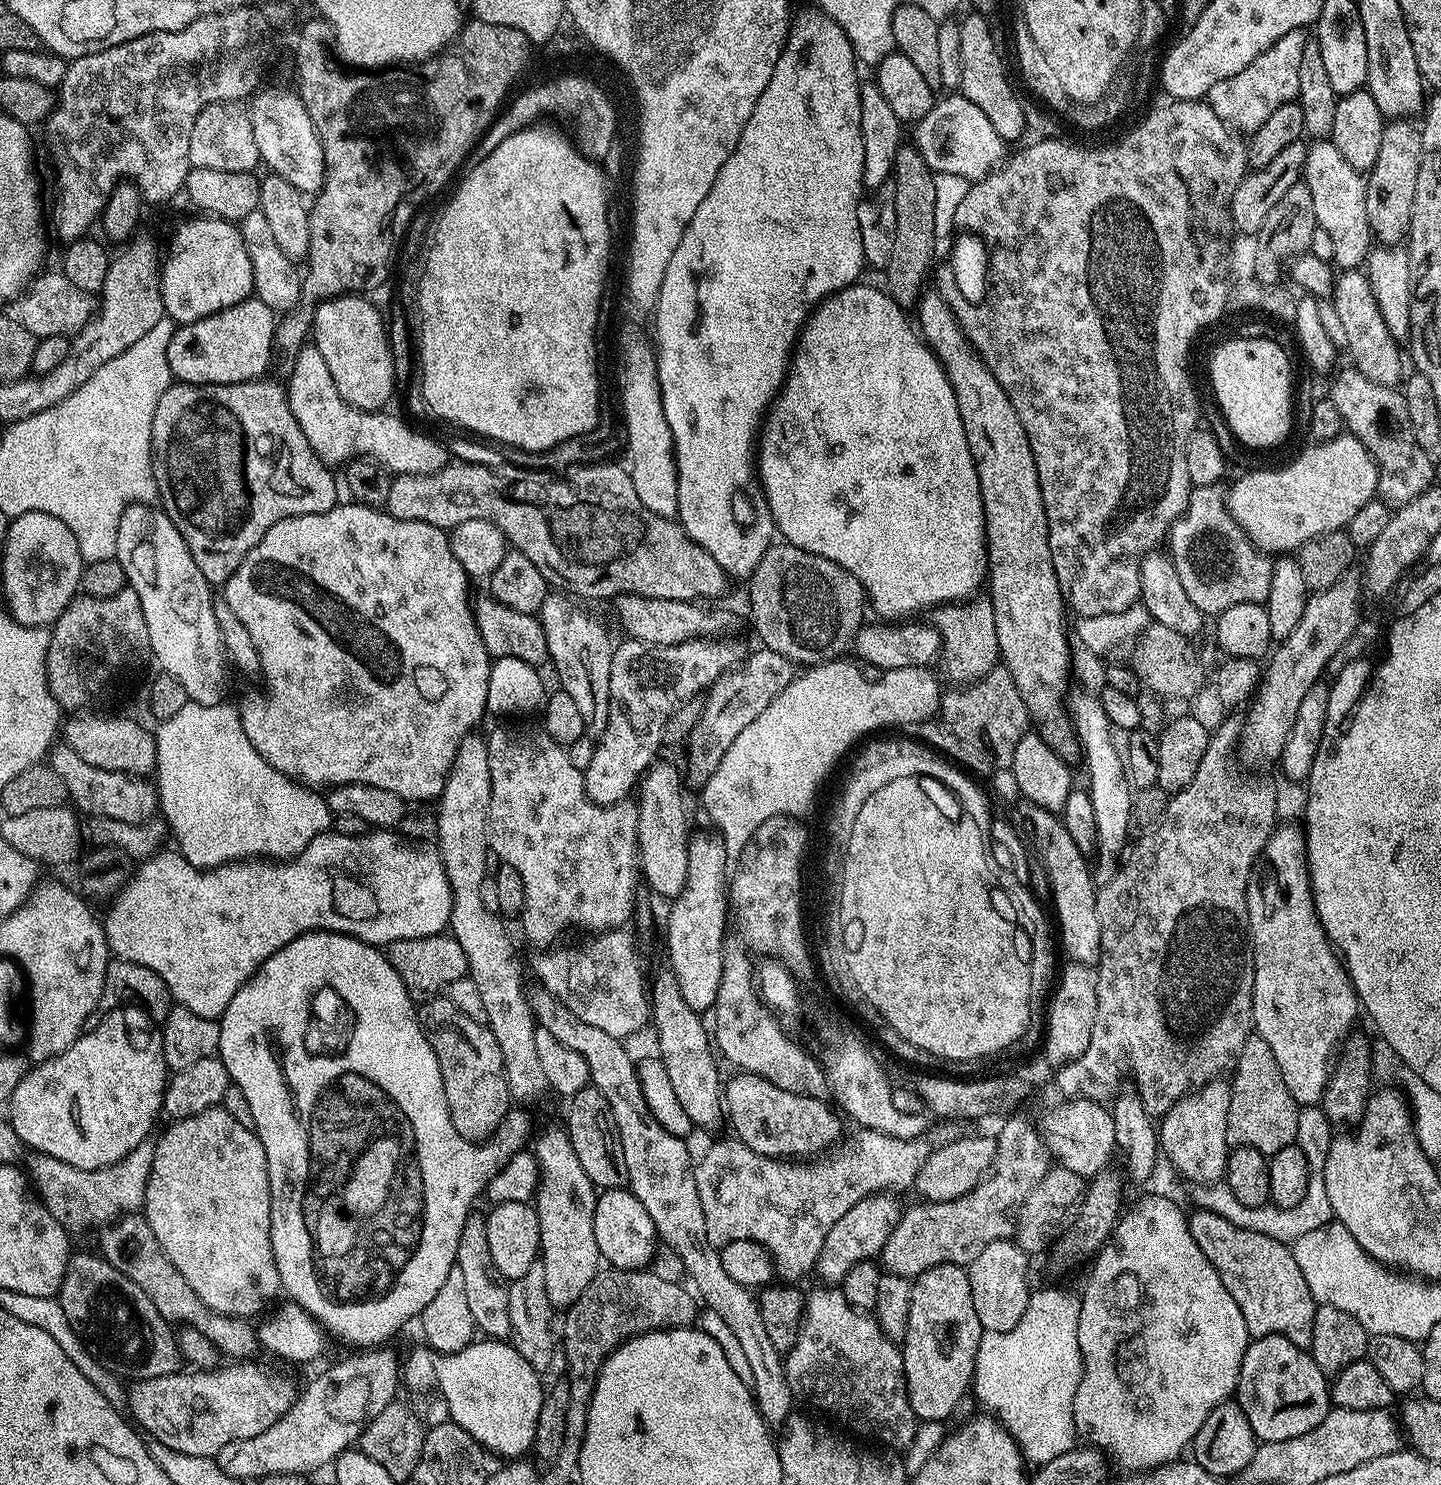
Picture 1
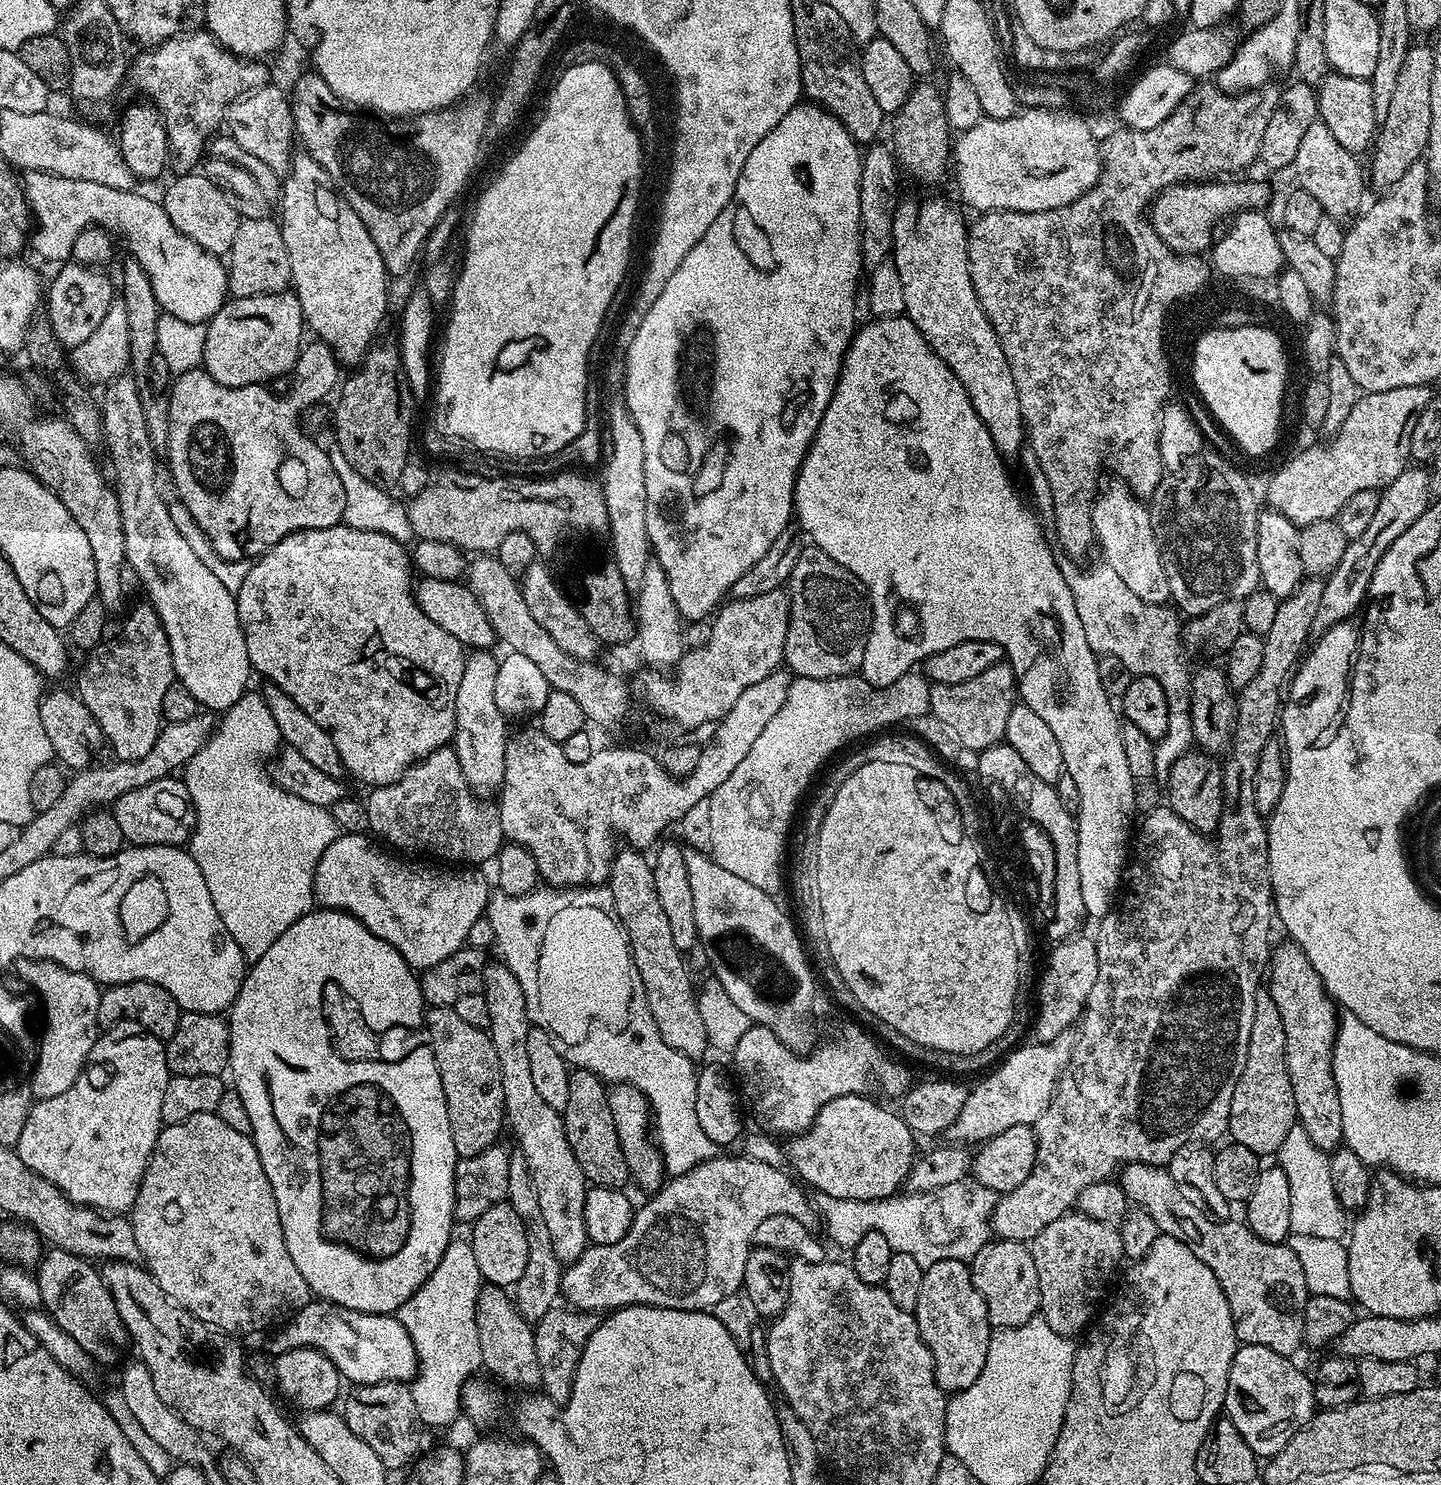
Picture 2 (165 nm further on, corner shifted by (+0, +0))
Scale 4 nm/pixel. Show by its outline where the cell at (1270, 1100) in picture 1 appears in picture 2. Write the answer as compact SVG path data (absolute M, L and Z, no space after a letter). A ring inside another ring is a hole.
M1261 990L1255 998L1246 1066L1231 1098L1227 1133L1235 1143L1247 1146L1259 1156L1275 1155L1288 1132L1297 1125L1296 1110L1293 1084L1285 1060L1285 1026L1272 996Z

